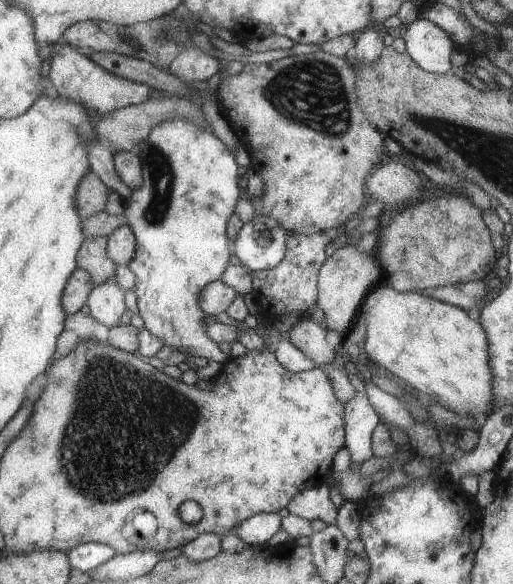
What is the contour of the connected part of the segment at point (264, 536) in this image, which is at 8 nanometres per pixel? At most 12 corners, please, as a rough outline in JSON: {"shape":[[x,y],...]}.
{"shape":[[260,512],[232,526],[246,546],[267,545],[282,528],[277,512]]}

